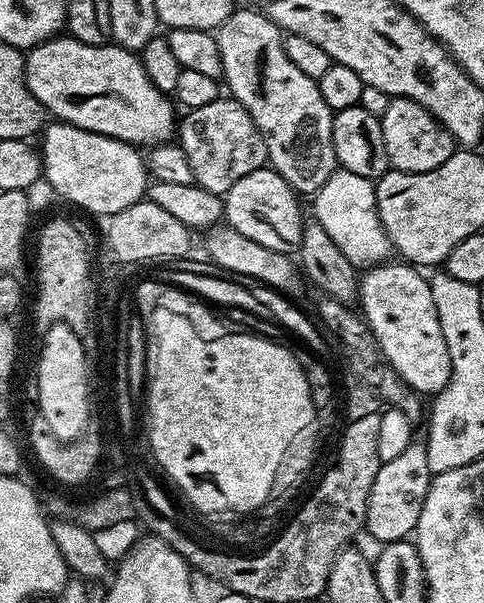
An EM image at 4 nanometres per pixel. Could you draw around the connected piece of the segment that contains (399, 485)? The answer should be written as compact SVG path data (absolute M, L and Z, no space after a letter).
M415 440L407 444L407 449L401 455L395 456L395 460L387 460L381 463L379 472L375 476L375 484L371 484L371 492L367 500L367 516L365 517L364 529L369 530L373 538L378 538L378 543L400 542L408 539L417 529L419 512L423 508L423 500L429 491L431 475L427 464L427 448L424 441Z

